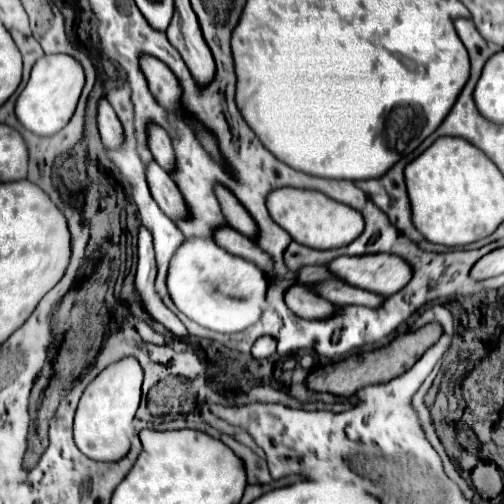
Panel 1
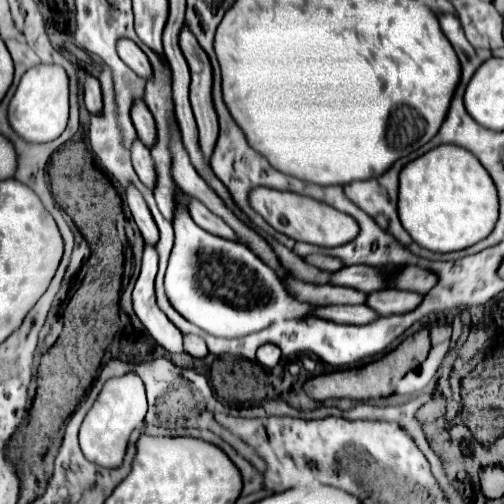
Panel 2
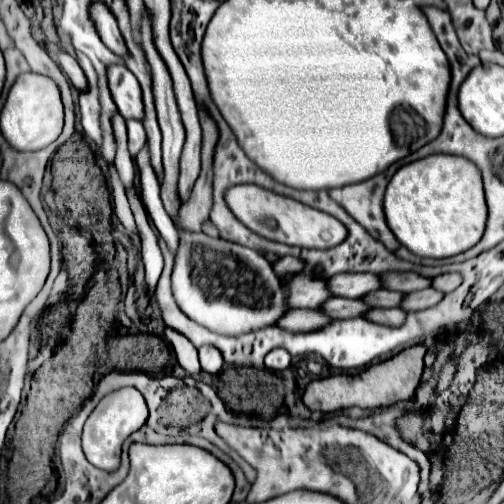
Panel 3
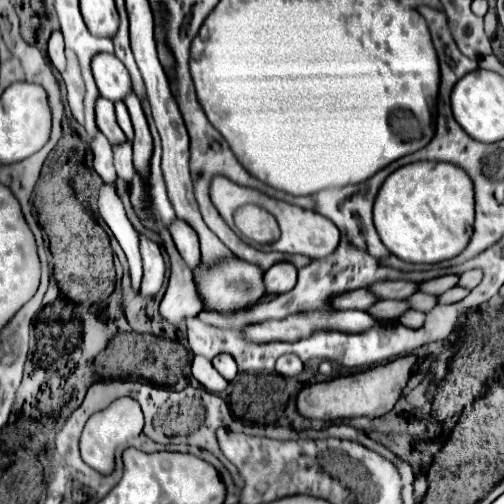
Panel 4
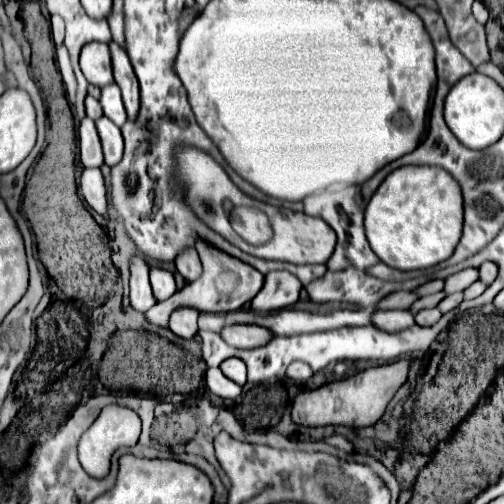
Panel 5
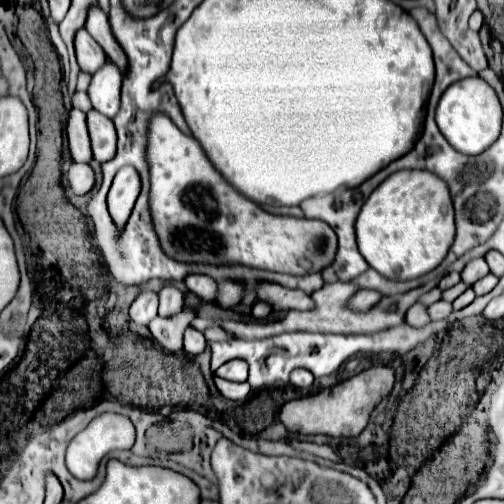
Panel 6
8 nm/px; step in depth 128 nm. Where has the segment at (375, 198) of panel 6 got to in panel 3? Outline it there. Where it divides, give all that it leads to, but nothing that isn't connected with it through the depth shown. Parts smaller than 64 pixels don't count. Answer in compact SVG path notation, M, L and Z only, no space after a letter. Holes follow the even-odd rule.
M432 154L402 166L384 194L386 224L396 240L422 258L450 258L472 248L484 234L486 200L480 170L462 156Z

